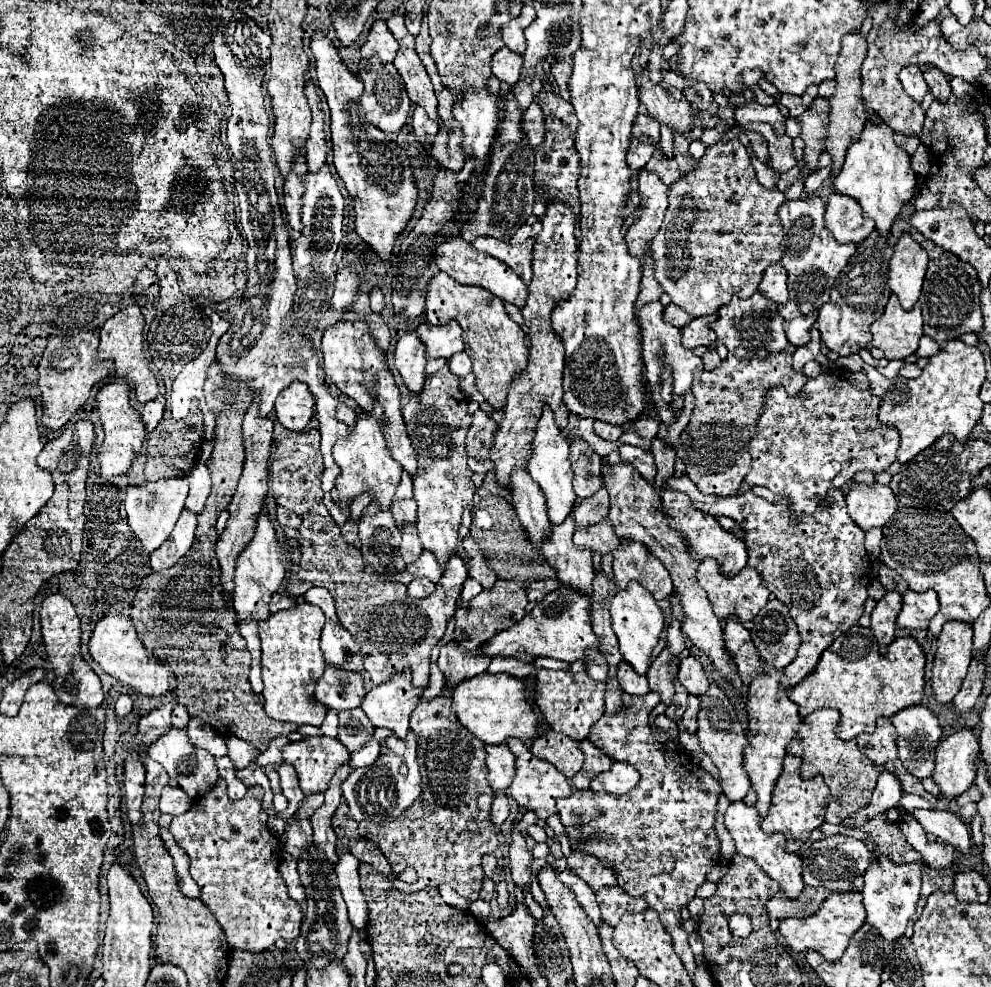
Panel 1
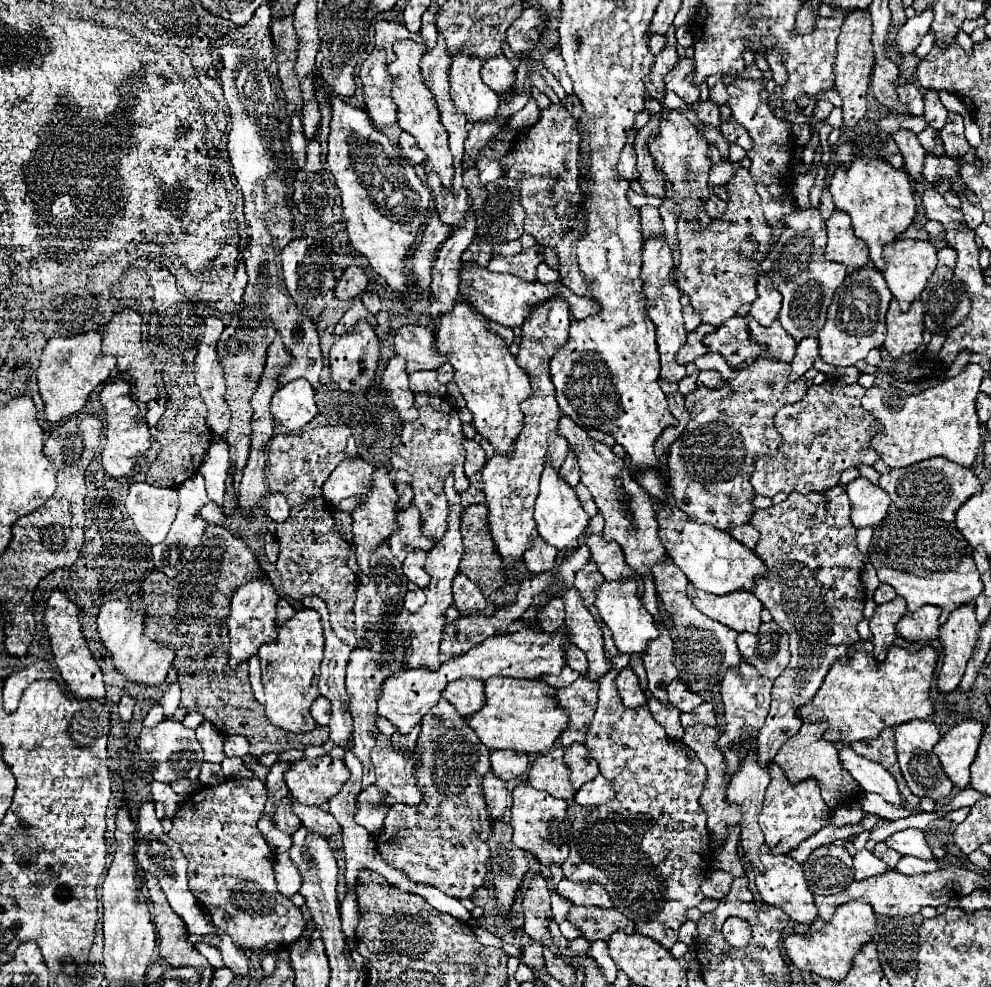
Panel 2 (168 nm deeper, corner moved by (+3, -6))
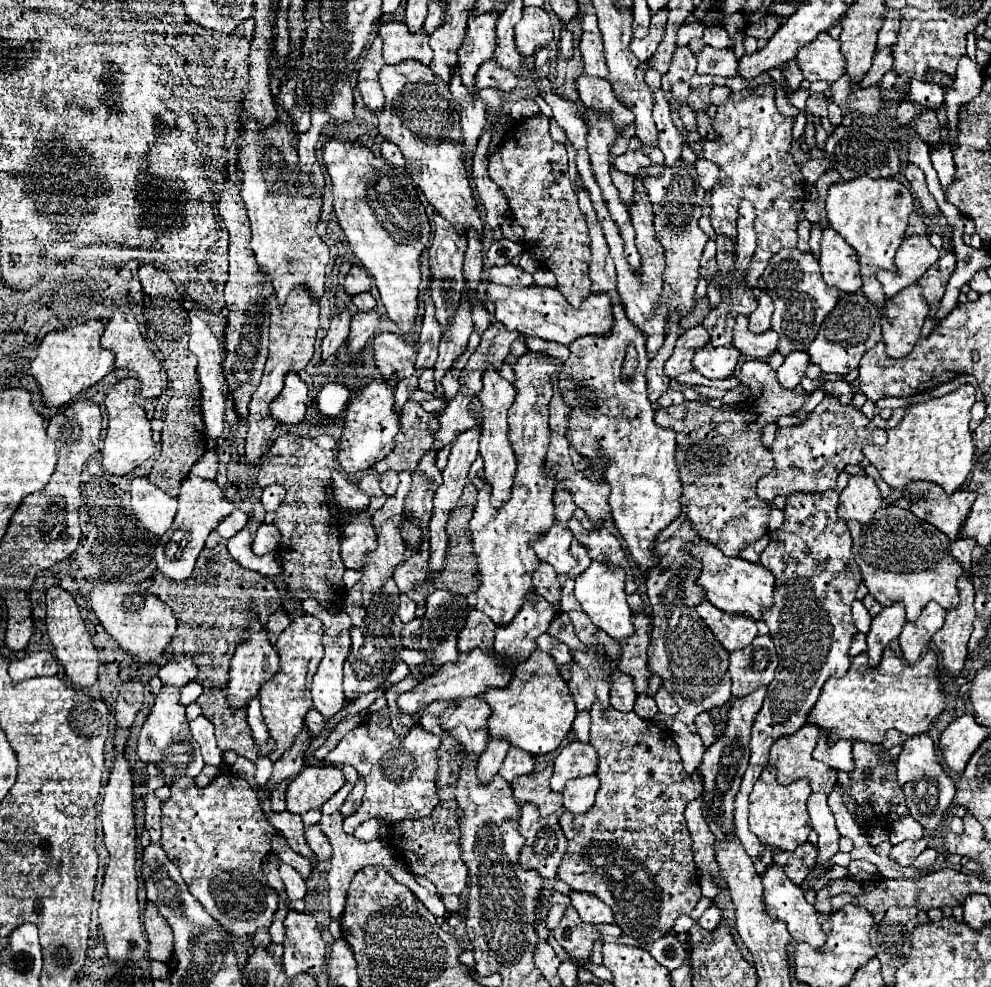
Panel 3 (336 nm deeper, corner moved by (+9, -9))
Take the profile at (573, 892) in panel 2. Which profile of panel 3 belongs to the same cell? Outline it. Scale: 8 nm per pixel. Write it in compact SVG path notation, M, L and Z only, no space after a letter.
M573 891L569 897L571 897L571 903L577 909L579 917L585 923L593 923L593 925L615 923L611 909L601 905L601 901L597 901L597 897L585 897L585 893L577 893L577 891Z

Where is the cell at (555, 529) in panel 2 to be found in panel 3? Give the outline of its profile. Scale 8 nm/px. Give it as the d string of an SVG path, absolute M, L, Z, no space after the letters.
M553 523L553 527L531 545L533 545L539 561L553 565L555 573L561 575L561 573L569 573L577 565L577 559L569 553L571 539L573 539L573 535L569 529L561 527L559 523Z

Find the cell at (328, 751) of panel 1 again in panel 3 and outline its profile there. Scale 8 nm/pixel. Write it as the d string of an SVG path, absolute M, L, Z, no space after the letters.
M305 767L287 789L287 811L303 815L333 797L345 785L339 767Z

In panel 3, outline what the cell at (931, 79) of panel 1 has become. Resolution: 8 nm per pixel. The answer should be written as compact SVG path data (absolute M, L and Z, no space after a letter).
M925 111L921 113L919 121L915 123L915 133L921 141L925 141L927 145L937 145L941 135L939 135L939 121L935 117L935 111Z

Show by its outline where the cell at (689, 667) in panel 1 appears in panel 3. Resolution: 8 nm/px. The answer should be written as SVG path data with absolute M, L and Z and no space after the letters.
M659 687L659 691L655 693L655 703L657 703L657 707L659 707L659 711L661 713L665 713L665 715L675 715L679 709L677 709L677 703L673 701L673 697L663 689L663 687Z

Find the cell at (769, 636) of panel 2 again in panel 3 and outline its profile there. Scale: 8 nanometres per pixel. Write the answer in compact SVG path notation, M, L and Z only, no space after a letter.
M769 635L755 637L753 645L729 655L733 697L745 697L757 687L767 687L777 669L777 651Z

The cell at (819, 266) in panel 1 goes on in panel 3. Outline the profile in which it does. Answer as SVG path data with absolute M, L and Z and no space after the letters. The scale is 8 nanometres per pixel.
M783 249L771 257L765 267L763 281L765 291L775 303L771 329L779 335L777 351L781 355L789 355L791 351L807 351L809 343L817 337L823 319L839 301L837 289L829 289L829 285L825 285L817 259L813 259L811 253L797 253L797 249Z

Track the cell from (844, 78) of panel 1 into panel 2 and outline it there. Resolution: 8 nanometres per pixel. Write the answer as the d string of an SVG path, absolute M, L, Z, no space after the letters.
M853 10L847 14L841 34L837 38L837 56L835 56L835 90L843 100L843 126L853 128L865 116L865 102L867 102L867 86L871 78L873 54L871 54L871 18L867 18L867 10Z

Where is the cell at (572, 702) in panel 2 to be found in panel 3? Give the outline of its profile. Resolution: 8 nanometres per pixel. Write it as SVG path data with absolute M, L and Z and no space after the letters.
M579 713L575 723L573 723L573 733L577 735L579 741L587 743L589 741L589 727L591 727L591 717L589 713Z

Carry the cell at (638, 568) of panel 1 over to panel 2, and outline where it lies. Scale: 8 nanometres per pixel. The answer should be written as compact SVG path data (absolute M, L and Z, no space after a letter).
M591 534L587 536L587 546L591 550L591 558L599 562L599 570L607 582L635 576L635 572L627 566L625 554L617 542L605 542L599 534Z

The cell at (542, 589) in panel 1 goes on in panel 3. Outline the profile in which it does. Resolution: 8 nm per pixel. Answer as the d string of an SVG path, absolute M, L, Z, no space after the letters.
M559 613L559 615L553 619L553 623L551 623L551 627L549 627L547 633L553 635L553 637L557 637L559 641L567 643L571 651L585 651L585 645L583 645L583 643L579 641L579 637L575 635L573 623L569 621L569 615L567 615L567 613Z

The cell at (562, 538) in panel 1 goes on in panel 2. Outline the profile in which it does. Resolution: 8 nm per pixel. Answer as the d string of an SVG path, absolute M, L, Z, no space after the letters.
M575 586L565 588L561 598L565 602L565 624L571 634L571 644L581 648L589 660L589 670L585 676L599 680L611 668L603 654L603 634L591 612L585 608L583 596Z

